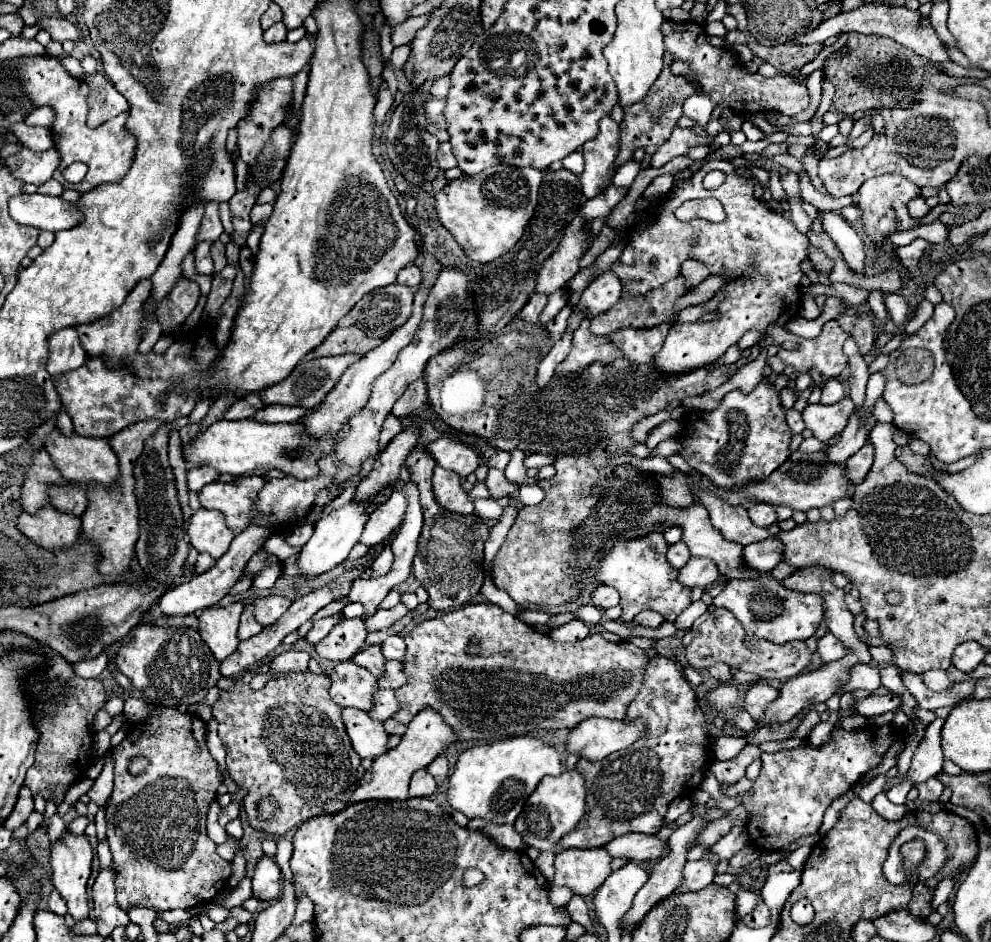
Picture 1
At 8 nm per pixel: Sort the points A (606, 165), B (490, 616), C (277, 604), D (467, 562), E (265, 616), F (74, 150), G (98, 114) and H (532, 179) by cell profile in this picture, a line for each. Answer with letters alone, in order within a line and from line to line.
A
B
C E
D
F
G
H

